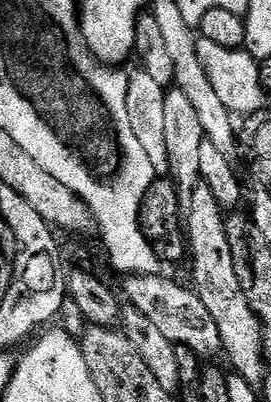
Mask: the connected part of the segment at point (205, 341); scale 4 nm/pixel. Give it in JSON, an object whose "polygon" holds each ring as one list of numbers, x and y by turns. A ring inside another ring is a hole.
{"polygon":[[132,276,124,284,124,292,137,308,135,311,158,326,172,344,189,344,198,355,212,356,222,348,218,326,203,305,199,293,189,288,176,280,167,280,164,276]]}

